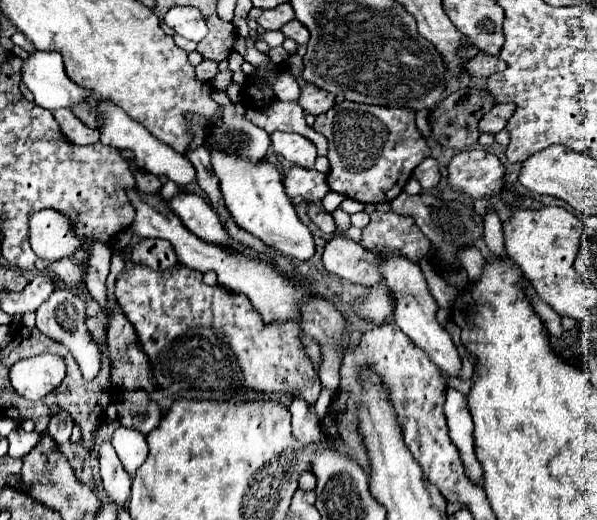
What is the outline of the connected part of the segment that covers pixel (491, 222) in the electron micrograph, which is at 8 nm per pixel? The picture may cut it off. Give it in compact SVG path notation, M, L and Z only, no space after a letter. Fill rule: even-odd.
M495 210L485 212L485 242L491 254L495 256L505 256L505 244L503 244L503 230L501 230L501 220Z

